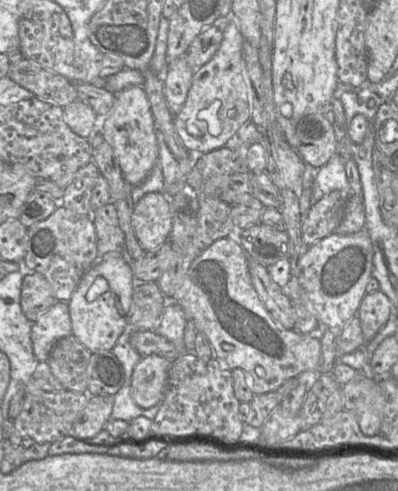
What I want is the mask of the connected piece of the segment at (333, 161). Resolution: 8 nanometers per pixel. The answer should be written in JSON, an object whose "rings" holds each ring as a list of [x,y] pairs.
{"rings":[[[337,152],[325,165],[314,170],[311,205],[332,191],[349,194],[349,184],[341,153]]]}

